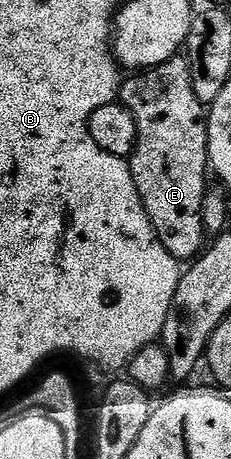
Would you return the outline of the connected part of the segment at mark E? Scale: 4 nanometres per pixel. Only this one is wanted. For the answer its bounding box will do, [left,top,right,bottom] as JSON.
[118,54,209,262]

